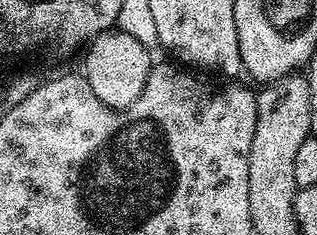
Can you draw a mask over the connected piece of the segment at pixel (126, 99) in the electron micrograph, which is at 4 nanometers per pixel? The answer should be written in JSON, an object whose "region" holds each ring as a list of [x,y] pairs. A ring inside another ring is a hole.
{"region":[[[118,29],[102,31],[90,43],[86,44],[87,56],[83,59],[81,74],[87,80],[89,89],[107,107],[128,107],[141,97],[141,89],[145,89],[145,81],[153,66],[152,52],[137,37],[129,37],[129,33]]]}

